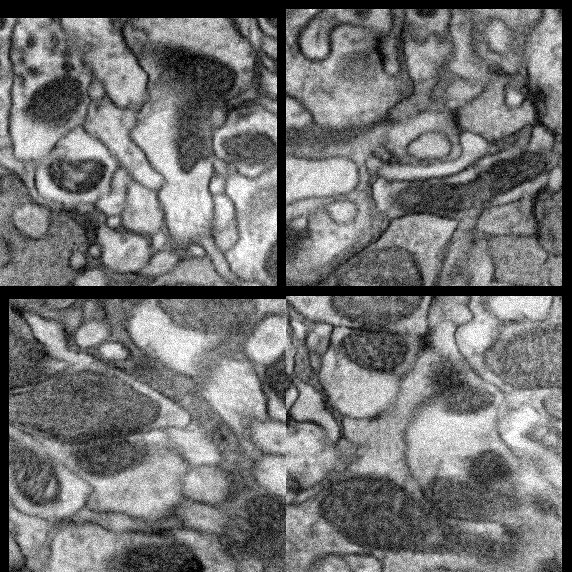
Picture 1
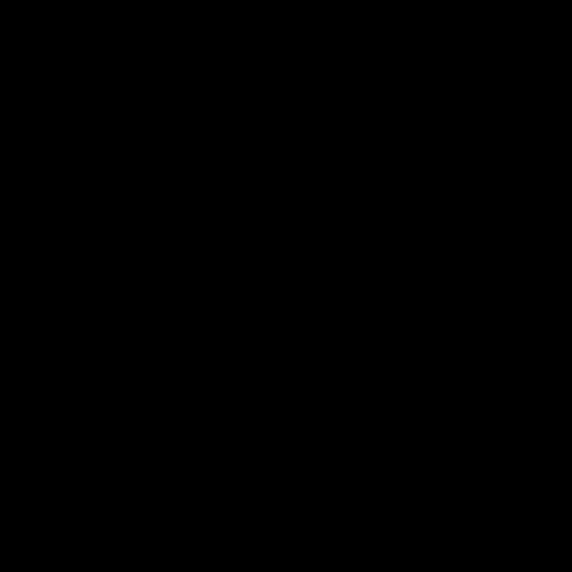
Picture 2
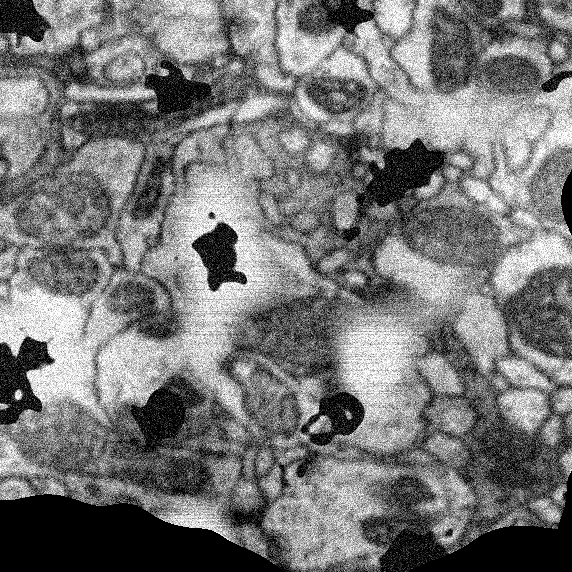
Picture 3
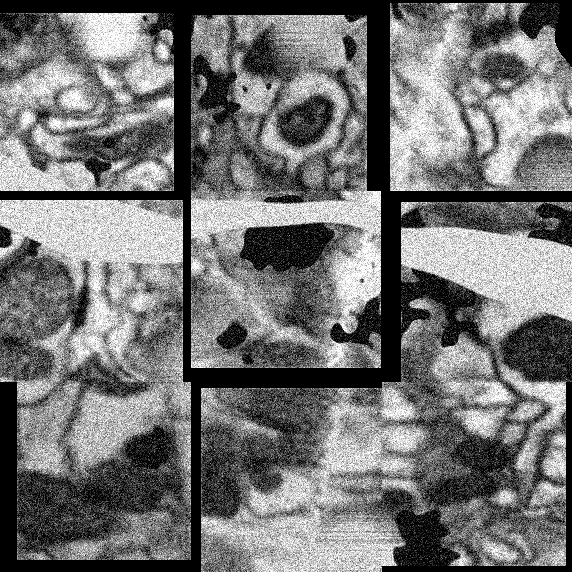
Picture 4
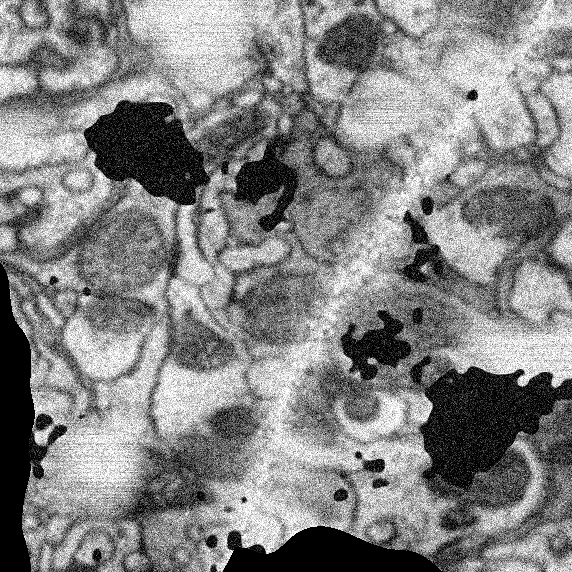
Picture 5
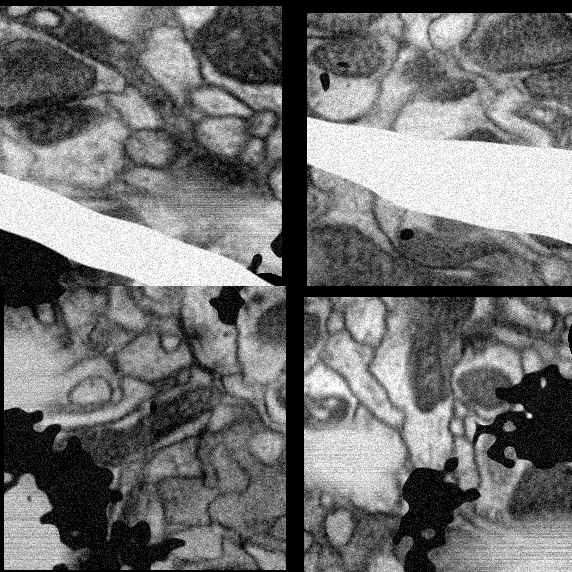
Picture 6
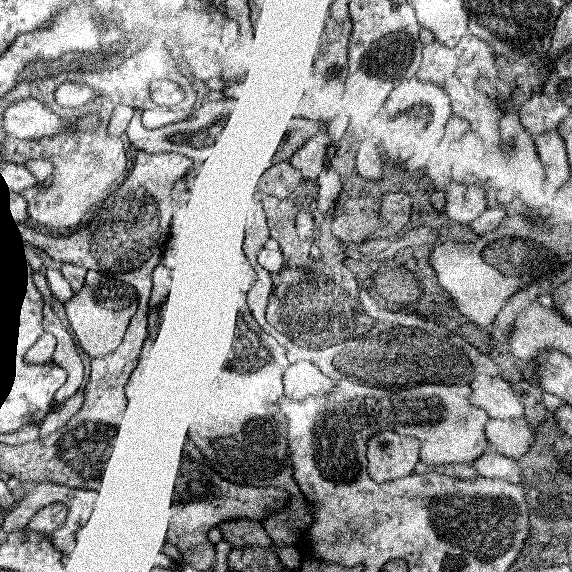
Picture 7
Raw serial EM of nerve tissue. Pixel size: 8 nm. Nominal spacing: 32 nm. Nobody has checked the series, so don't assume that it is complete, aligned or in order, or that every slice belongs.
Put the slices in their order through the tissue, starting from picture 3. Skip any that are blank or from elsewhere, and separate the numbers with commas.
3, 6, 1, 5, 4, 7

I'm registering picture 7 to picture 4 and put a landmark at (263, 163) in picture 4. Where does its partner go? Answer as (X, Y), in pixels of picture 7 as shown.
(392, 153)

